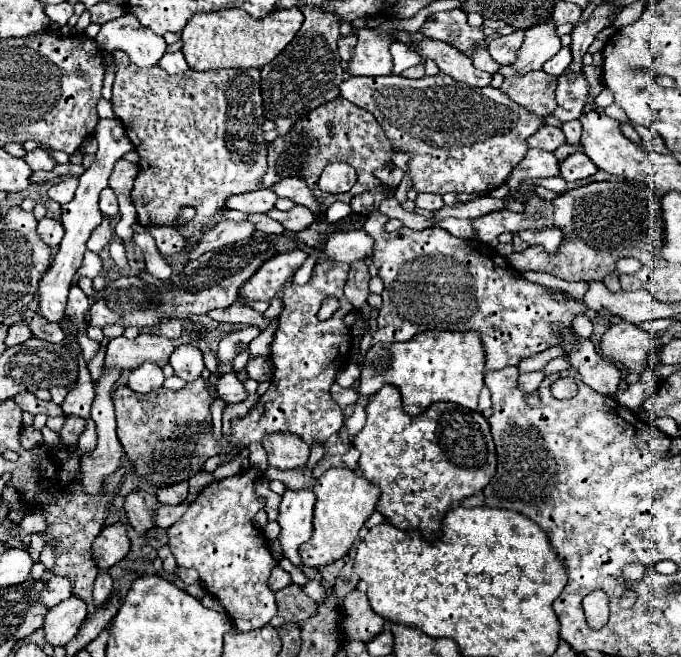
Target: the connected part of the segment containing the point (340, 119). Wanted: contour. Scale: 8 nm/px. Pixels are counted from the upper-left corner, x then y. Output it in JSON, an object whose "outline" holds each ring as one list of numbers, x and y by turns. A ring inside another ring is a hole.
{"outline":[[336,97,320,107,316,107,312,113,308,113,304,119,300,119,294,127,292,127,292,143,298,143,298,139,302,135,306,135,310,141,306,143,306,159,300,165,300,175,306,181,306,185,310,187,310,191,314,193,314,197,320,203,320,209,314,213,316,219,326,215,326,209,335,201,350,203,350,197,366,193,370,189,382,187,380,179,374,175,378,169,382,169,386,164,392,161,392,157,396,155,394,147,390,145,387,137,384,137,384,131,380,129,380,125,376,123,376,119,372,119,372,115,366,109,360,109,356,105,352,105,350,101,346,101,344,97],[334,161,344,161,348,165,352,165,358,173,358,181,354,185,354,189,350,189,348,193,342,195,332,195,324,193,318,189,318,177,322,173,322,169,328,163]]}

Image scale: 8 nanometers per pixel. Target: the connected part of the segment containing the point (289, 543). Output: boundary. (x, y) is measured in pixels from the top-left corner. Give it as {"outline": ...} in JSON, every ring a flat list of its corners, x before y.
{"outline":[[310,487,292,491,286,489,280,503,280,535,278,541,282,545,284,555,296,565,302,567,298,547,310,539,312,533,312,515,314,515,314,493]]}

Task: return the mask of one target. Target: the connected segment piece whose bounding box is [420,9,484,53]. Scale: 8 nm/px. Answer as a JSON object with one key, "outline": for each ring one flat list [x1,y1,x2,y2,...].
{"outline":[[462,9,434,13,420,27,420,33,424,33,424,37,444,41,444,43,456,47,458,51,468,51,468,53,474,51,472,43,484,39,482,29,470,27,466,23,466,13]]}

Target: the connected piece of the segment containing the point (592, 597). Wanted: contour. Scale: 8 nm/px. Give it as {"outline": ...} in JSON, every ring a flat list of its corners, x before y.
{"outline":[[595,590,588,594,582,602,588,625,594,629,601,629,609,618,609,599,602,590]]}

